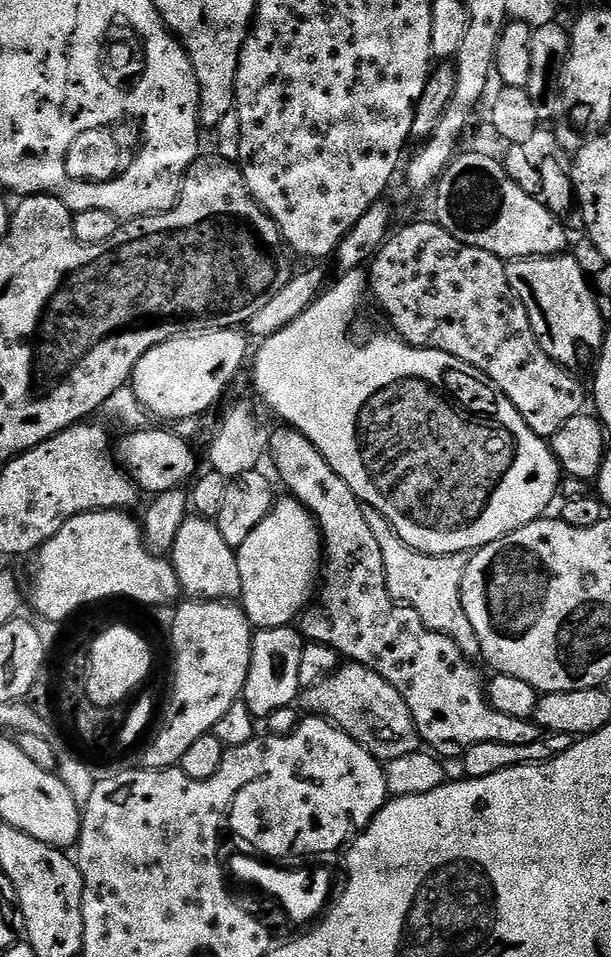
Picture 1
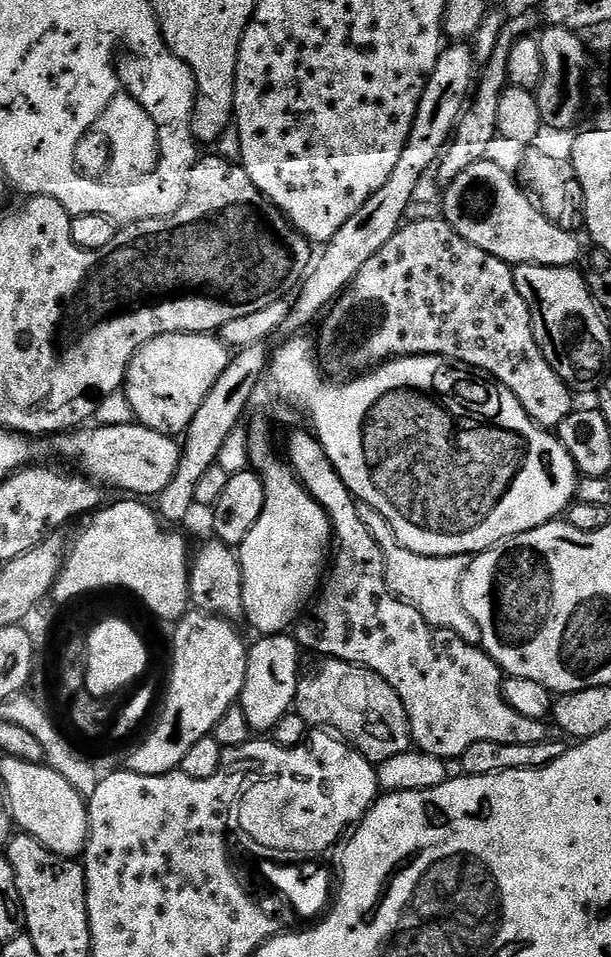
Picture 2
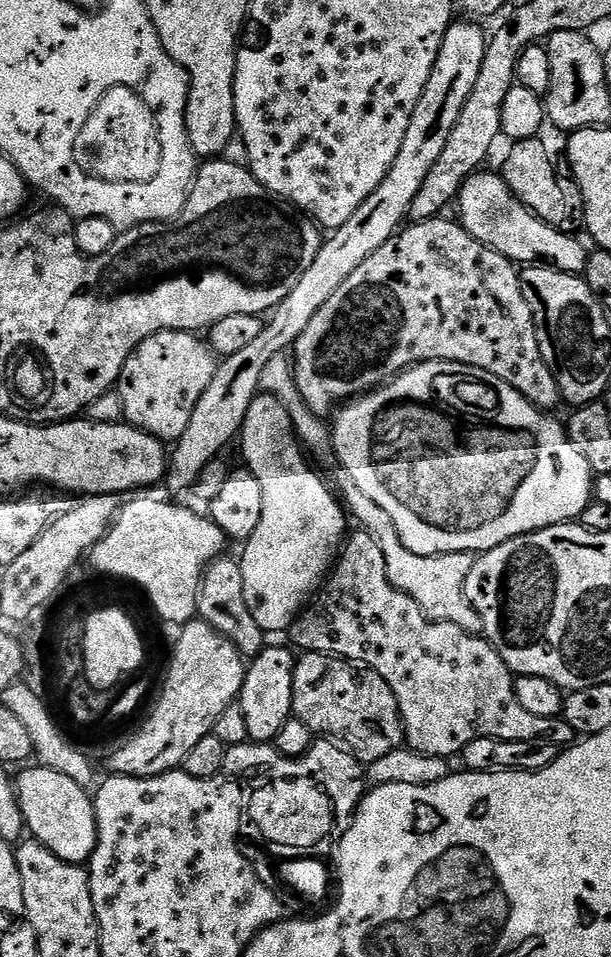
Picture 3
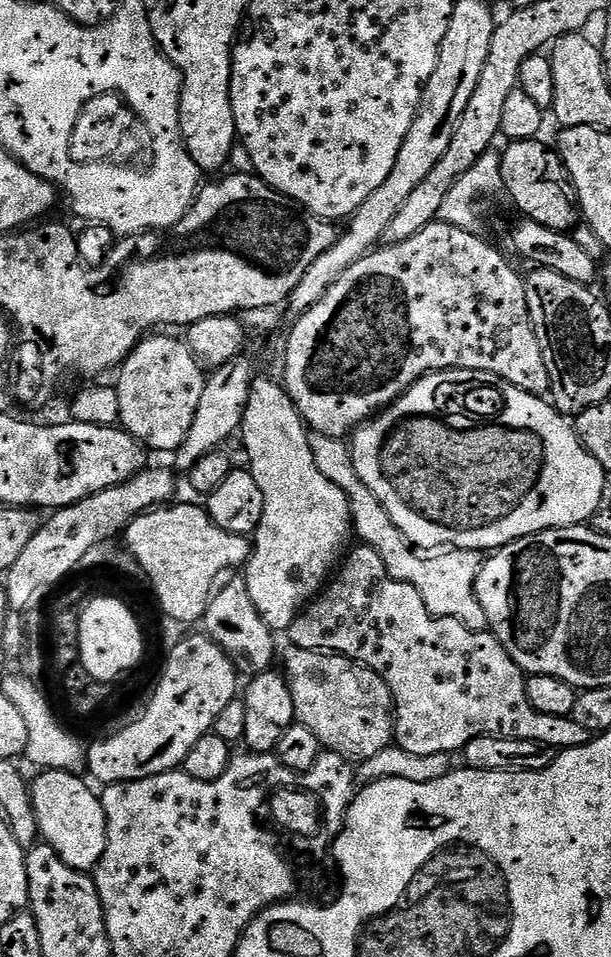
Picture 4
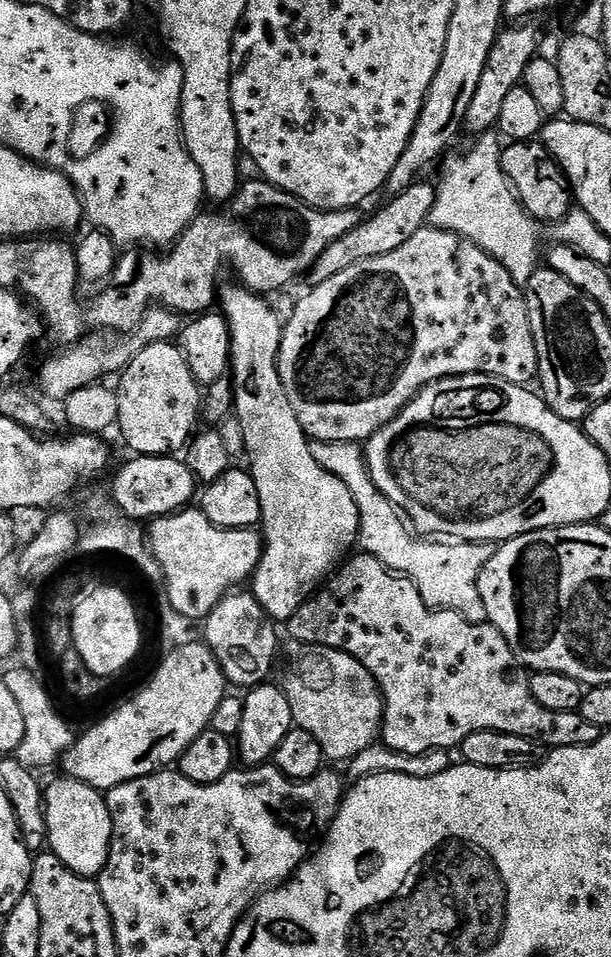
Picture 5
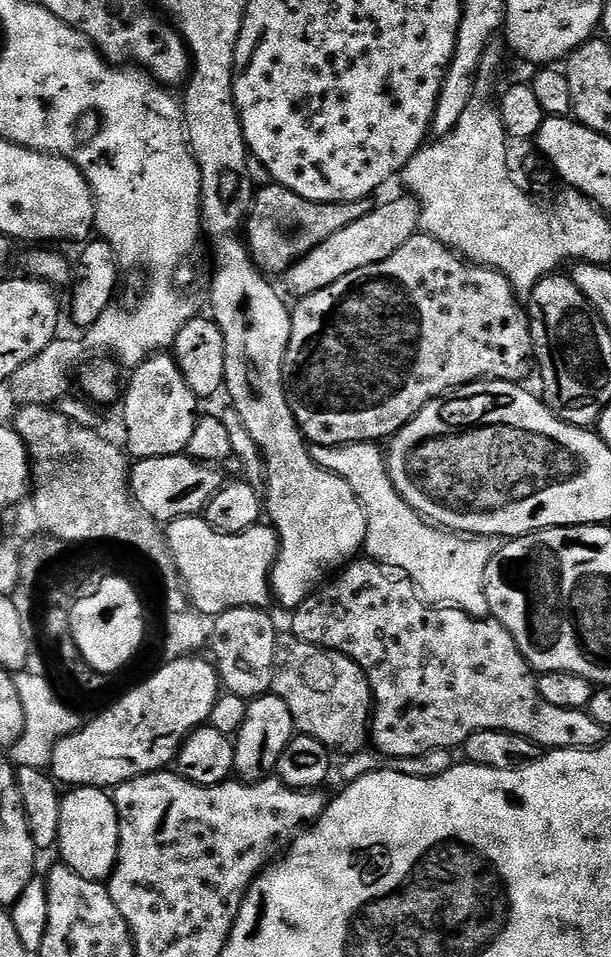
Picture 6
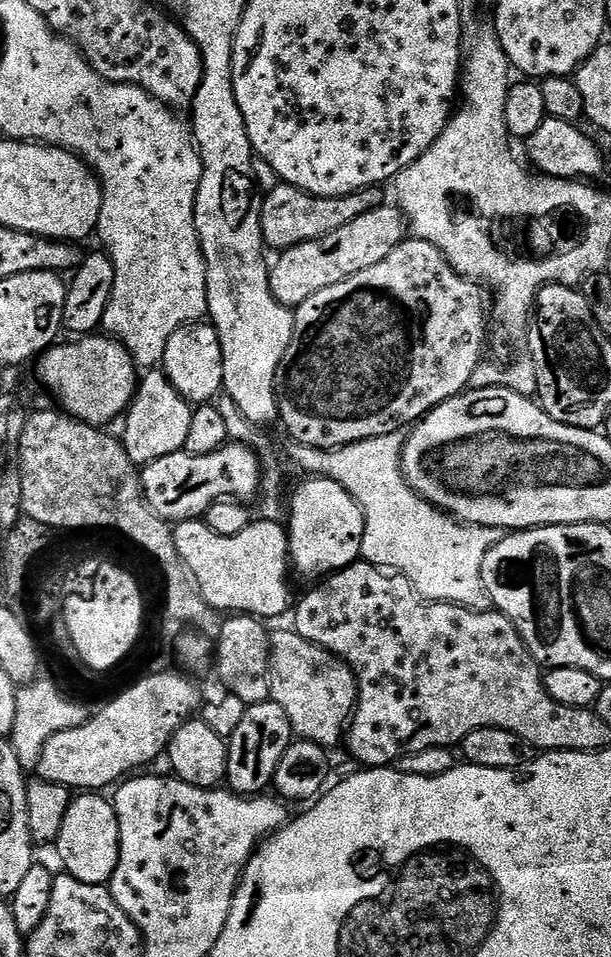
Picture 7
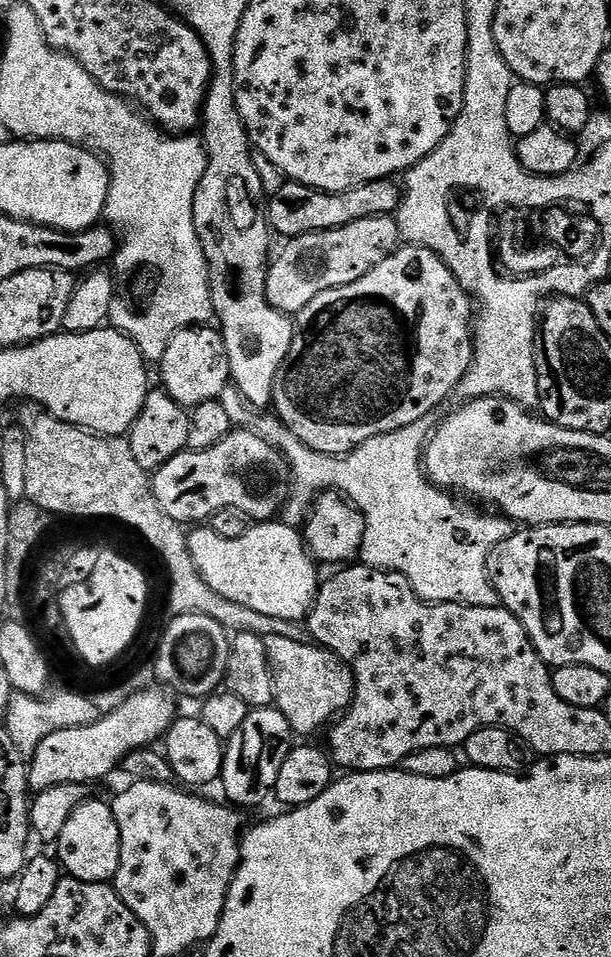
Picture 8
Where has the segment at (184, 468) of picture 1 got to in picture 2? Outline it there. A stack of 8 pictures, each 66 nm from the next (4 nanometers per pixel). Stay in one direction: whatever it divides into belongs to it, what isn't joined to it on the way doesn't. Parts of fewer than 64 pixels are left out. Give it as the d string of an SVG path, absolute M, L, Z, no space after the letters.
M138 422L126 425L114 426L84 426L79 430L65 432L55 437L56 448L64 456L73 456L80 460L79 471L87 476L89 480L101 485L113 484L116 488L121 488L121 493L131 494L136 498L155 498L160 495L166 486L170 486L170 481L174 479L174 474L178 474L178 462L182 451L181 445L175 439L166 434L158 434L158 430L150 430Z

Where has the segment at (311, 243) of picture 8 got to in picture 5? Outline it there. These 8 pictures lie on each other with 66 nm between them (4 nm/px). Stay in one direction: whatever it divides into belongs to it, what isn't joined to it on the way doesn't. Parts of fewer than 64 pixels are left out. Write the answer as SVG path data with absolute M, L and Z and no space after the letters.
M417 182L411 184L404 192L395 193L391 199L392 201L370 220L368 218L361 219L360 225L354 230L350 230L350 234L346 234L346 238L338 238L338 242L334 242L334 246L326 246L326 250L322 250L322 254L310 269L313 285L326 282L326 278L334 278L334 274L342 274L342 270L346 270L366 258L390 254L390 250L398 250L398 246L404 245L409 238L414 238L414 234L418 234L418 230L426 227L432 219L436 189L431 183L428 185Z

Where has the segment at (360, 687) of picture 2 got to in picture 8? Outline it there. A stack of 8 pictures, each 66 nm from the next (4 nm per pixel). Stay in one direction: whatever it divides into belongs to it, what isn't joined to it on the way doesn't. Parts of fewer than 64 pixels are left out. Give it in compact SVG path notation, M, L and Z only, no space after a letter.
M274 634L263 637L263 642L266 667L272 673L274 707L284 715L286 722L290 722L293 733L297 737L312 738L315 732L322 731L323 733L352 702L352 695L356 689L352 669L347 668L343 660L339 660L336 653L330 651L329 648L322 648L319 644L309 642L307 639L295 640L294 638L282 638L282 634Z

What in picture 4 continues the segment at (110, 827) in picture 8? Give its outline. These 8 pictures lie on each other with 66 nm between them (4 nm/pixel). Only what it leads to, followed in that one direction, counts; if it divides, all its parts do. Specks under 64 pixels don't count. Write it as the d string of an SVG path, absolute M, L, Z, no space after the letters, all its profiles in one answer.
M41 771L35 781L31 781L32 801L34 802L34 814L38 818L40 835L43 843L48 844L71 868L80 872L91 873L96 863L102 858L106 850L106 814L104 813L104 801L99 795L92 793L93 785L87 779L81 778L75 772L50 772Z

